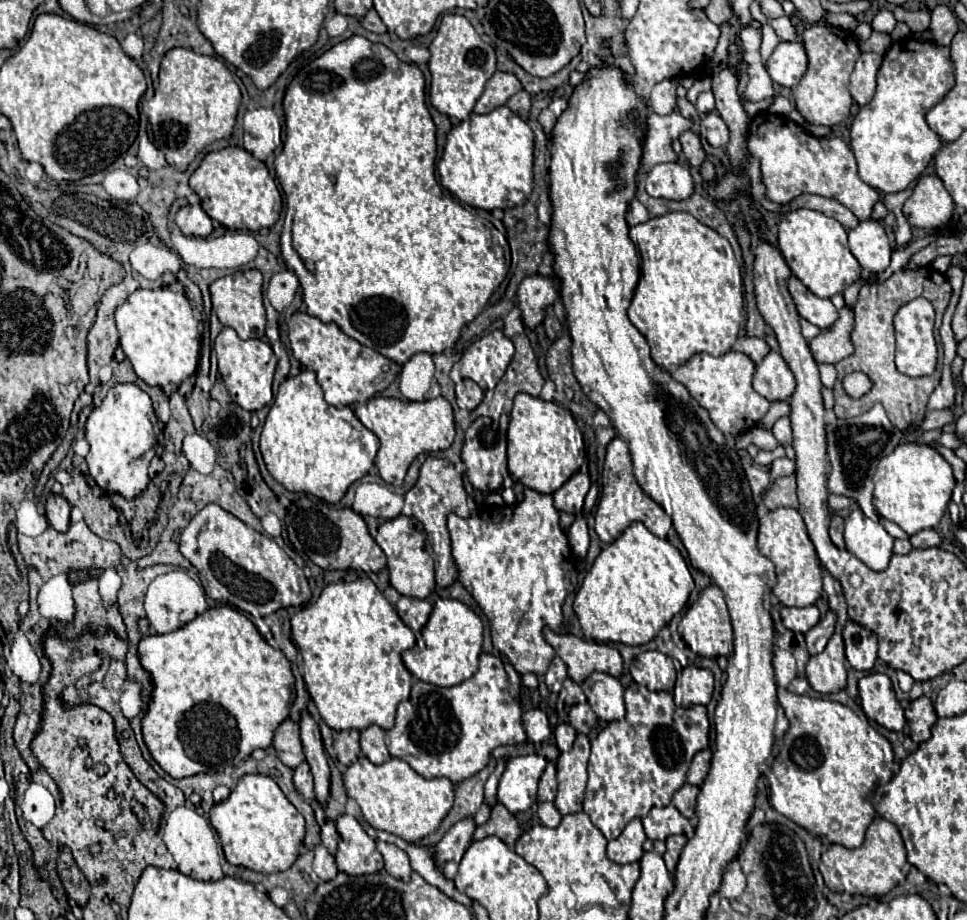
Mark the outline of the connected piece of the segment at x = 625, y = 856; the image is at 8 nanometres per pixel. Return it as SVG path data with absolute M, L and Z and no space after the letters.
M634 818L624 830L622 834L608 842L608 858L616 864L630 864L630 862L638 862L644 854L642 850L642 844L646 840L646 834L644 834L644 828L642 828L642 822L638 818Z

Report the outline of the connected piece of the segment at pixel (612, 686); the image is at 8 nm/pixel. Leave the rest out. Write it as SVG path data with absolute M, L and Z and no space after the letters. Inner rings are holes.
M594 672L582 682L582 690L598 718L606 722L624 718L624 688L618 678L604 672Z

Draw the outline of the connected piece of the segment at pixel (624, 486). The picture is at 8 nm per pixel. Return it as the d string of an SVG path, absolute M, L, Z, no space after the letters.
M614 438L606 448L606 462L604 462L604 472L602 472L602 494L600 494L600 502L596 508L596 526L594 528L596 528L596 534L600 536L600 540L610 544L636 520L642 522L658 538L666 538L668 530L672 528L672 520L662 510L662 506L656 504L650 496L646 496L642 492L642 488L638 486L638 482L632 474L632 458L630 458L630 450L628 450L626 442L620 438Z

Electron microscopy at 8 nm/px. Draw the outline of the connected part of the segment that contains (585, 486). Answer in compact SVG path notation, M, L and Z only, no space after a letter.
M576 472L566 484L562 484L562 488L558 488L552 498L554 498L554 506L558 508L558 512L568 512L568 514L578 514L584 506L584 496L591 487L589 474Z

